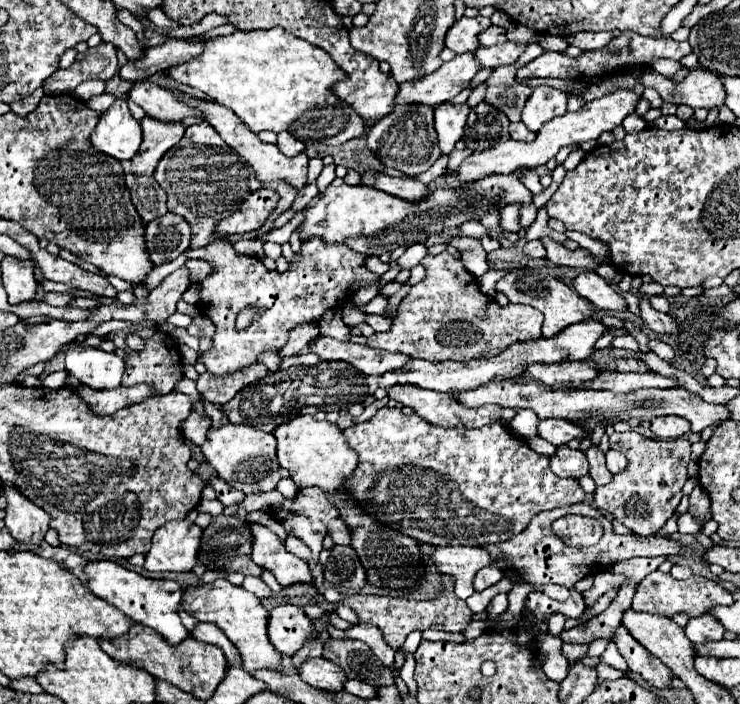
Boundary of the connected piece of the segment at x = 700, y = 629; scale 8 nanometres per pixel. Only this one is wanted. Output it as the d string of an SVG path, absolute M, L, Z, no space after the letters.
M702 614L696 618L690 618L690 622L684 628L688 640L692 644L702 644L702 642L710 642L710 640L720 640L724 636L724 630L720 626L720 622L716 622L714 618L710 618L710 614Z

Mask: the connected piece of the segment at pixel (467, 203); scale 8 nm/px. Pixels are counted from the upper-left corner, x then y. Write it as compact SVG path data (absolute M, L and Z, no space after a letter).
M516 172L502 176L494 174L482 178L482 182L472 182L460 190L438 188L430 192L426 202L406 202L390 194L380 194L380 190L368 186L348 186L342 178L336 178L322 194L322 198L304 212L304 220L298 224L296 232L302 242L320 238L326 244L346 244L354 252L366 256L380 256L392 252L400 246L412 246L426 240L432 234L440 234L446 228L460 226L466 220L478 220L486 212L498 212L502 202L522 204L522 226L536 220L538 208L532 202L532 192L520 182Z

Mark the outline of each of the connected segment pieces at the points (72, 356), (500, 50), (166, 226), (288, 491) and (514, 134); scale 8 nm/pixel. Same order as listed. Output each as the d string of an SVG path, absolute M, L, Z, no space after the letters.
M70 348L66 350L66 370L92 390L112 390L120 386L124 360L98 348Z
M506 42L506 44L500 44L500 46L478 48L474 52L474 56L480 60L482 68L498 68L502 64L514 64L524 50L526 50L524 44Z
M164 214L146 226L144 242L152 266L172 262L188 248L190 226L176 214Z
M282 478L276 486L276 490L284 496L284 498L294 498L298 494L298 488L294 486L294 482L290 482L290 478Z
M514 122L514 124L510 124L510 138L520 140L520 142L532 142L536 138L536 134L530 132L522 122Z

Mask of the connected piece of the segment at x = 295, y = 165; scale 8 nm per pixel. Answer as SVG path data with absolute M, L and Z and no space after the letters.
M182 96L184 102L190 102L192 106L198 106L204 114L206 114L206 122L212 124L218 134L226 140L226 144L242 158L246 158L246 162L254 168L256 172L256 178L264 184L264 182L270 182L270 180L284 180L288 182L290 186L294 188L304 188L306 186L306 170L308 170L308 156L302 152L294 158L286 158L274 144L264 144L258 140L256 134L250 134L250 130L246 130L246 126L242 126L242 122L238 122L238 116L232 112L232 110L226 110L224 106L218 106L218 102L202 102L202 100L196 100L196 98L188 98L188 96Z

